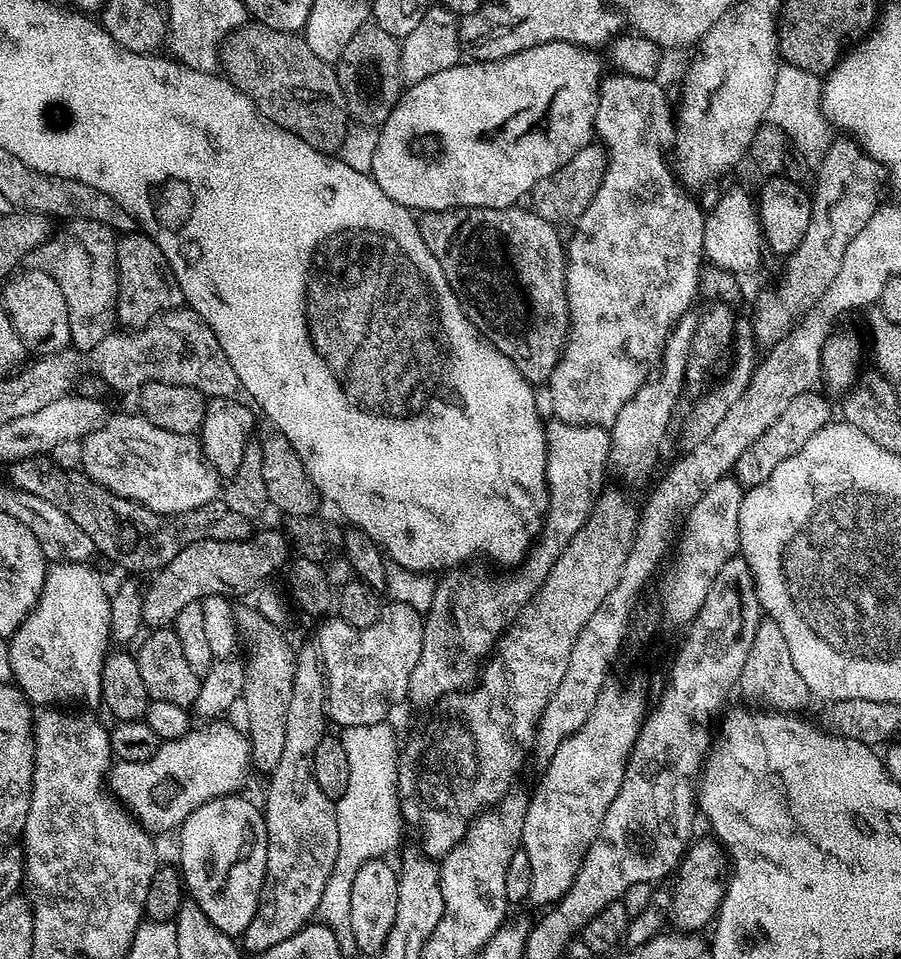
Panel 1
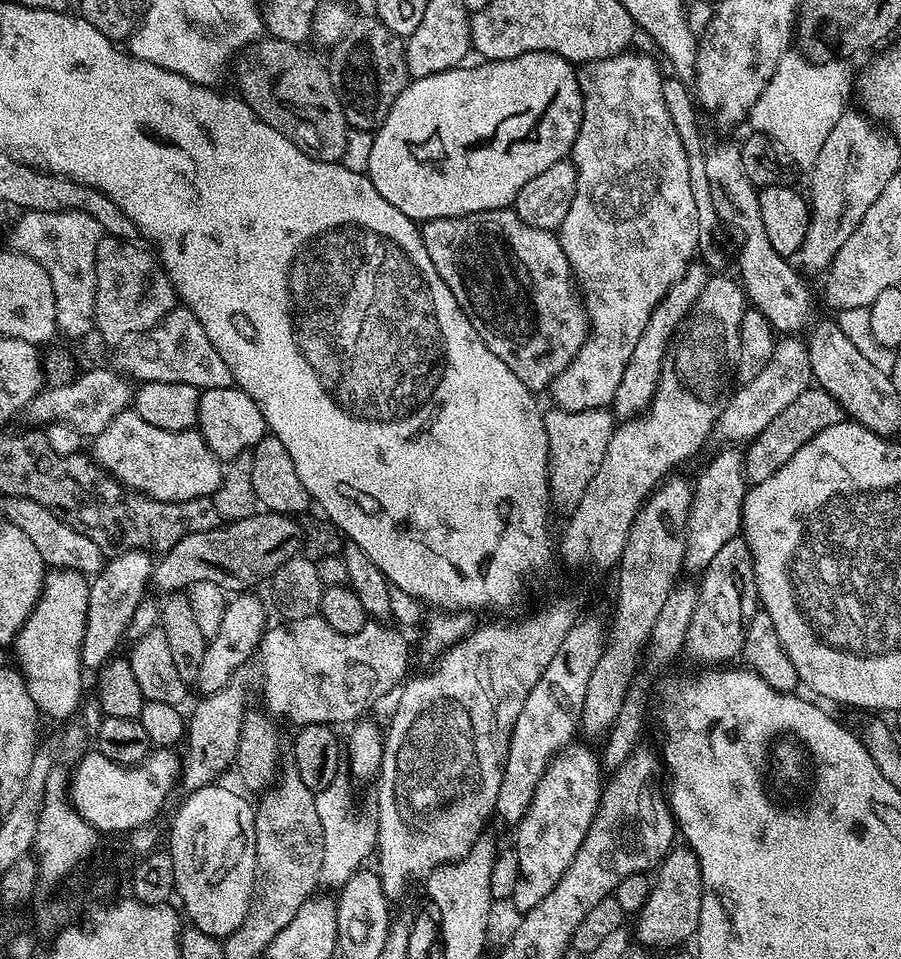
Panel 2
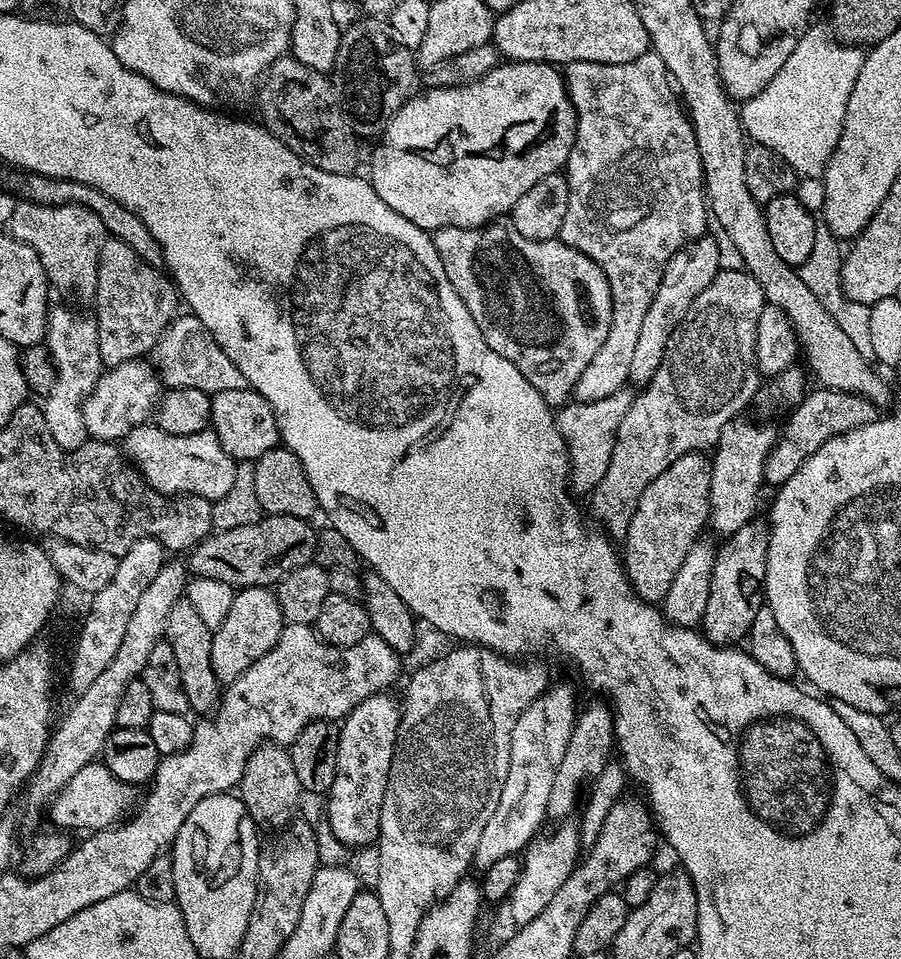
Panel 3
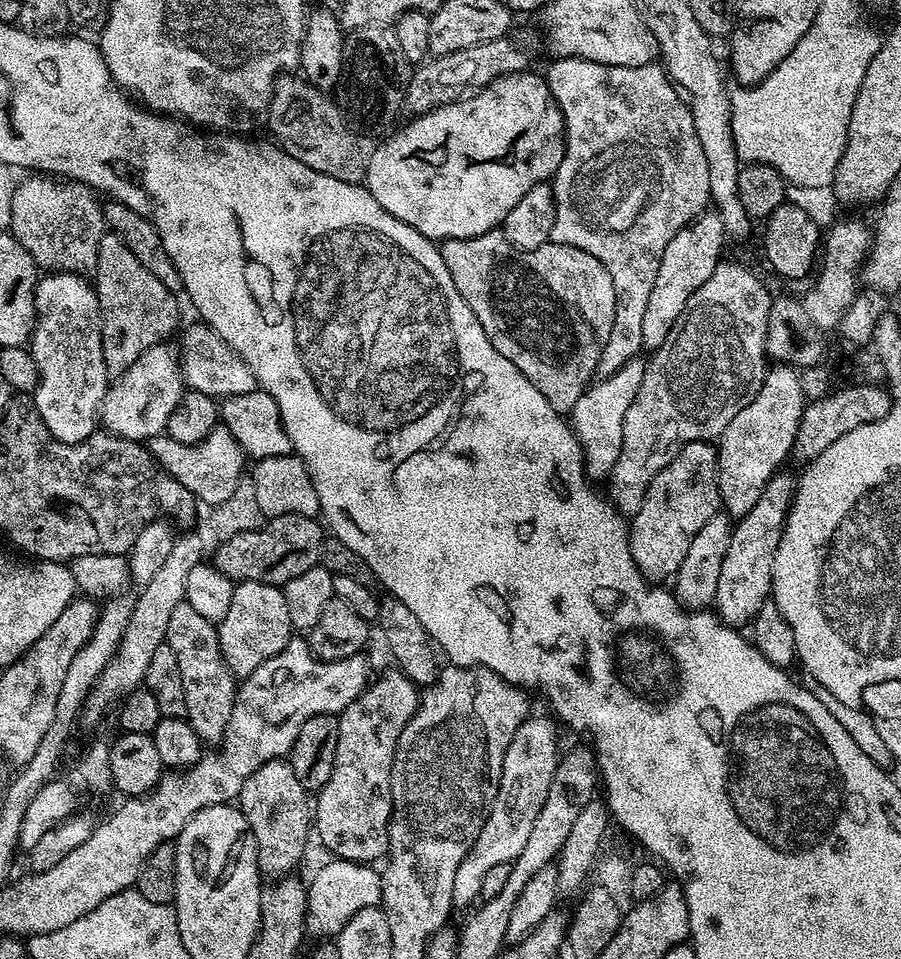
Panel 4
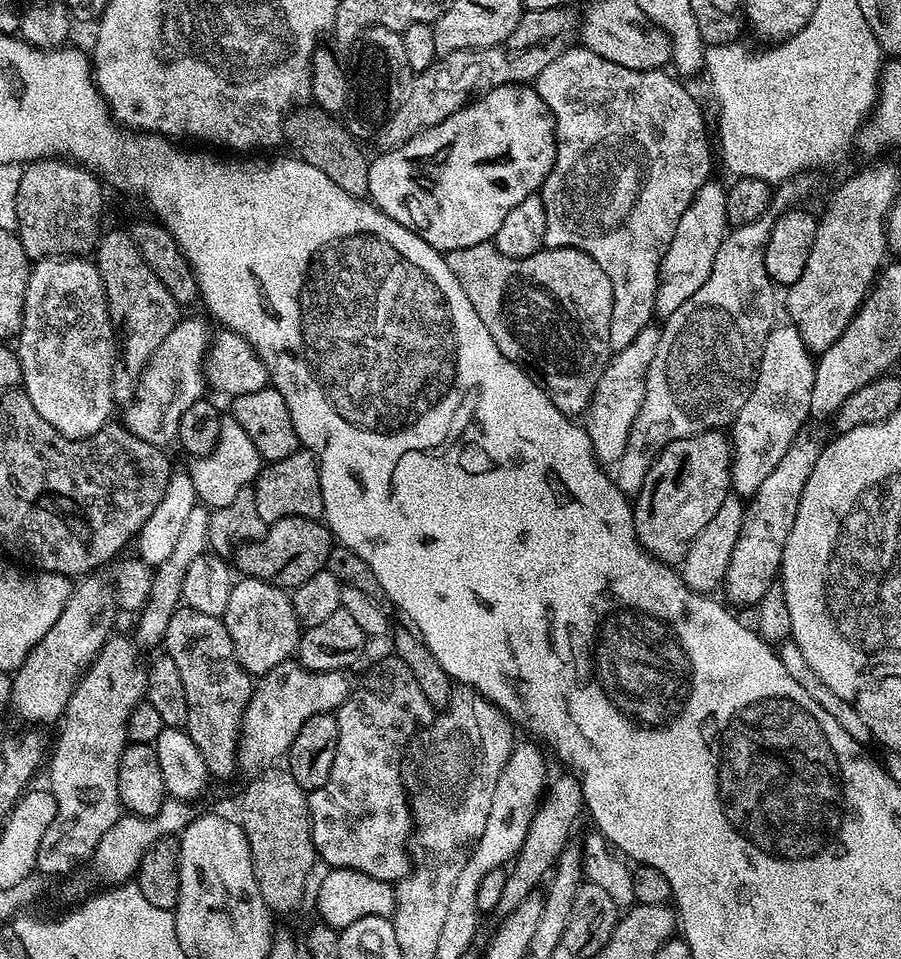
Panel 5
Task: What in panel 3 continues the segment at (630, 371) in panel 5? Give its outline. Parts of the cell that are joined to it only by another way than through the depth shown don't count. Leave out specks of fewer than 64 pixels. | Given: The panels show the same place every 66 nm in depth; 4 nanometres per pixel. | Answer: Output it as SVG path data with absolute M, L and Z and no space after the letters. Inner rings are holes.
M621 390L606 398L598 398L596 402L569 402L555 413L556 425L568 447L570 488L573 493L591 493L596 484L602 482L602 474L606 474L606 466L610 466L618 426L626 410L630 410L632 398L631 391Z

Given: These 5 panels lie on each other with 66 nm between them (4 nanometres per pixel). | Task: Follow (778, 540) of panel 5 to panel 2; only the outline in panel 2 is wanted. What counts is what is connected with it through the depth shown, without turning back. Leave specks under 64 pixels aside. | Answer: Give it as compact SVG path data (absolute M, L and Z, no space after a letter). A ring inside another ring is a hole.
M743 535L730 538L730 542L718 550L699 580L697 608L686 630L683 655L697 660L700 666L724 666L743 653L748 622L758 611L754 562Z

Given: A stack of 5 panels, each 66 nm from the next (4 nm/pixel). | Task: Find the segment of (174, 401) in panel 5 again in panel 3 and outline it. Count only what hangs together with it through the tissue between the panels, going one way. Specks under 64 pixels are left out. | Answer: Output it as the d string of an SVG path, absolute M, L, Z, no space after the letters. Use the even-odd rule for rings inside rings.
M147 359L127 360L104 370L100 380L83 402L83 413L88 419L85 428L91 439L109 442L123 441L130 430L153 419L162 395L162 383L156 369Z

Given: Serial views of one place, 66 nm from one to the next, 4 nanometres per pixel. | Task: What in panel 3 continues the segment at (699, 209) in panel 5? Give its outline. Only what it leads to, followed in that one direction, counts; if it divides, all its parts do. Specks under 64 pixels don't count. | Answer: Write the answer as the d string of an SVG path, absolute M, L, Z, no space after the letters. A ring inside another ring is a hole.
M711 234L697 236L668 259L662 282L658 290L654 290L654 298L650 298L650 307L646 309L646 314L642 314L642 326L638 329L638 342L634 345L628 375L633 385L647 384L654 370L662 366L662 354L666 354L666 342L670 342L670 334L674 334L678 322L686 318L686 310L694 306L694 298L698 298L698 294L702 294L702 290L706 290L706 286L714 282L721 270L720 244Z

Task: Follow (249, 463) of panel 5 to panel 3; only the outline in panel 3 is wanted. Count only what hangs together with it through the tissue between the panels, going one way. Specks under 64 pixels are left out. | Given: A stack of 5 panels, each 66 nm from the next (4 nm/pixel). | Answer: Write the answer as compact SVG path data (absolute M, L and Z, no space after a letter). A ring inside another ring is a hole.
M155 423L140 424L134 430L130 430L122 441L122 451L130 461L132 467L140 471L146 484L154 490L163 492L169 498L181 496L201 496L215 502L222 498L222 494L230 491L234 483L237 461L232 453L224 449L224 444L215 431L205 430L198 434L166 434L166 430L156 427Z

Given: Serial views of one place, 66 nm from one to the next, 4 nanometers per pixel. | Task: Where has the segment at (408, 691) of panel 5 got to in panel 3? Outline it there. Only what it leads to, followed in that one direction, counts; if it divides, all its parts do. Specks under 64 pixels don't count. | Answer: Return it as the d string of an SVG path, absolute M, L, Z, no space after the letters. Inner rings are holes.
M387 691L368 696L350 714L344 717L339 725L338 762L334 770L334 782L326 793L328 799L328 828L332 836L340 844L349 844L352 848L364 848L367 844L375 845L380 839L380 815L386 794L386 782L390 774L390 762L394 754L397 733L401 728L401 701L388 696Z

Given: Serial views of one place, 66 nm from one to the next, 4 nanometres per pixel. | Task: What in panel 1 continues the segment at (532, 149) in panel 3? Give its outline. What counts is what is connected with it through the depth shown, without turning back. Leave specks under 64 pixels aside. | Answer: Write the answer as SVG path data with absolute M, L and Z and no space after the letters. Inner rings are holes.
M546 42L539 44L533 48L522 50L518 54L510 54L501 60L492 60L492 68L488 68L488 100L407 100L404 95L396 103L389 117L386 118L384 124L378 128L376 132L376 145L374 146L374 160L372 162L371 177L376 181L377 187L380 188L382 194L390 195L391 192L400 192L400 204L405 206L413 206L412 204L420 204L419 211L421 213L437 212L438 210L446 210L447 208L511 208L519 205L520 200L524 195L529 195L529 192L535 187L539 180L544 179L546 176L551 176L561 164L567 164L572 159L572 155L580 148L585 147L589 143L590 137L593 133L594 125L596 123L596 105L598 103L598 85L601 83L602 75L600 76L600 60L596 57L595 51L581 48L578 44L571 44L570 42Z

